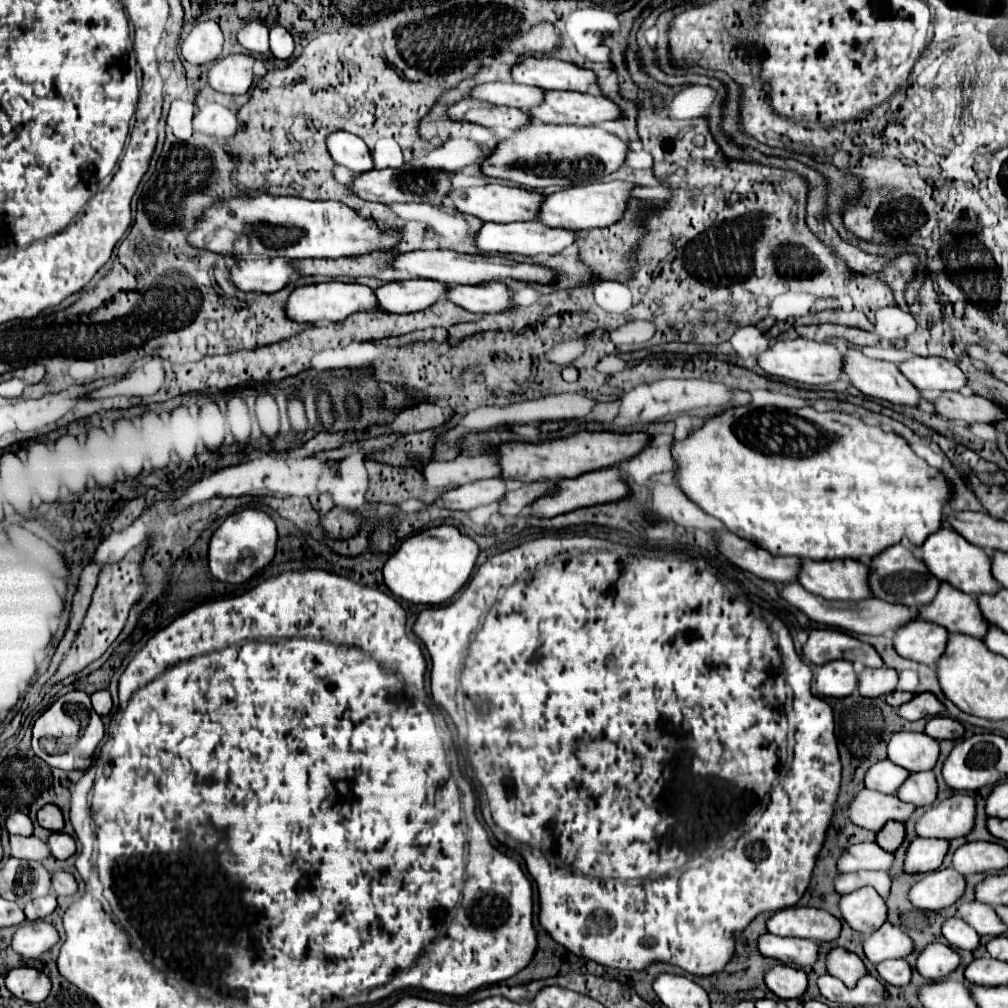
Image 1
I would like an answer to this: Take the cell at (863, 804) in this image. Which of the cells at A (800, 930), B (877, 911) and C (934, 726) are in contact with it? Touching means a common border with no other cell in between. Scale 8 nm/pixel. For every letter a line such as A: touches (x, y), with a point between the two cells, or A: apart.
A: apart
B: apart
C: apart

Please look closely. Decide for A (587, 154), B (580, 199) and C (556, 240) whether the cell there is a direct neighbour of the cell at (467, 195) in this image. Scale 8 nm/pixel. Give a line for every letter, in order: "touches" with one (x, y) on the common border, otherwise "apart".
A: touches (523, 187)
B: touches (538, 207)
C: touches (508, 222)

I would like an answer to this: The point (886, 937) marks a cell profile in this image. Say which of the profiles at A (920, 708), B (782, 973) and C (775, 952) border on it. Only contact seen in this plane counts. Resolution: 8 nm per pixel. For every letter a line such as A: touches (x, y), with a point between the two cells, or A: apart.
A: apart
B: apart
C: apart

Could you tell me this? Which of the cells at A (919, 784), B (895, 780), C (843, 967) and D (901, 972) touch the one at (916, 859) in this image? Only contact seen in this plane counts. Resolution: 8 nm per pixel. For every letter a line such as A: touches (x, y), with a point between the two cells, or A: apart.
A: apart
B: apart
C: apart
D: apart

